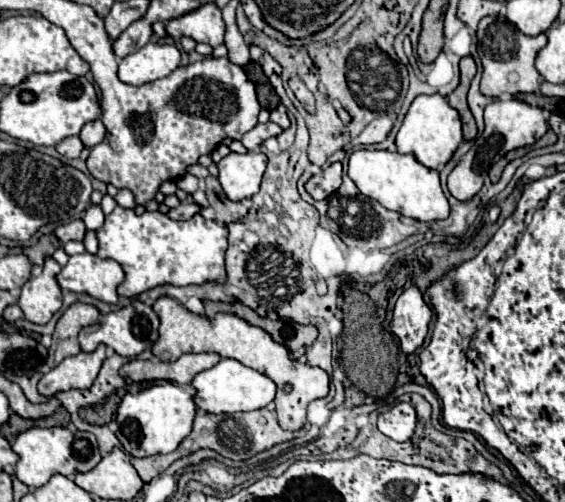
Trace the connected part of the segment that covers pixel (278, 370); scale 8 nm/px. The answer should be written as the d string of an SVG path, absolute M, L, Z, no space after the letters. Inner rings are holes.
M168 296L158 298L152 308L160 318L160 338L152 346L154 356L158 356L162 362L174 362L176 358L180 358L180 354L188 354L188 352L194 354L216 352L222 358L234 358L244 366L266 374L278 386L274 404L276 404L278 422L284 430L300 430L306 424L306 406L312 400L324 398L328 394L330 378L322 368L314 368L290 360L288 350L276 344L268 332L244 322L234 314L216 314L214 320L208 320L204 316L196 316L184 310L174 298Z

